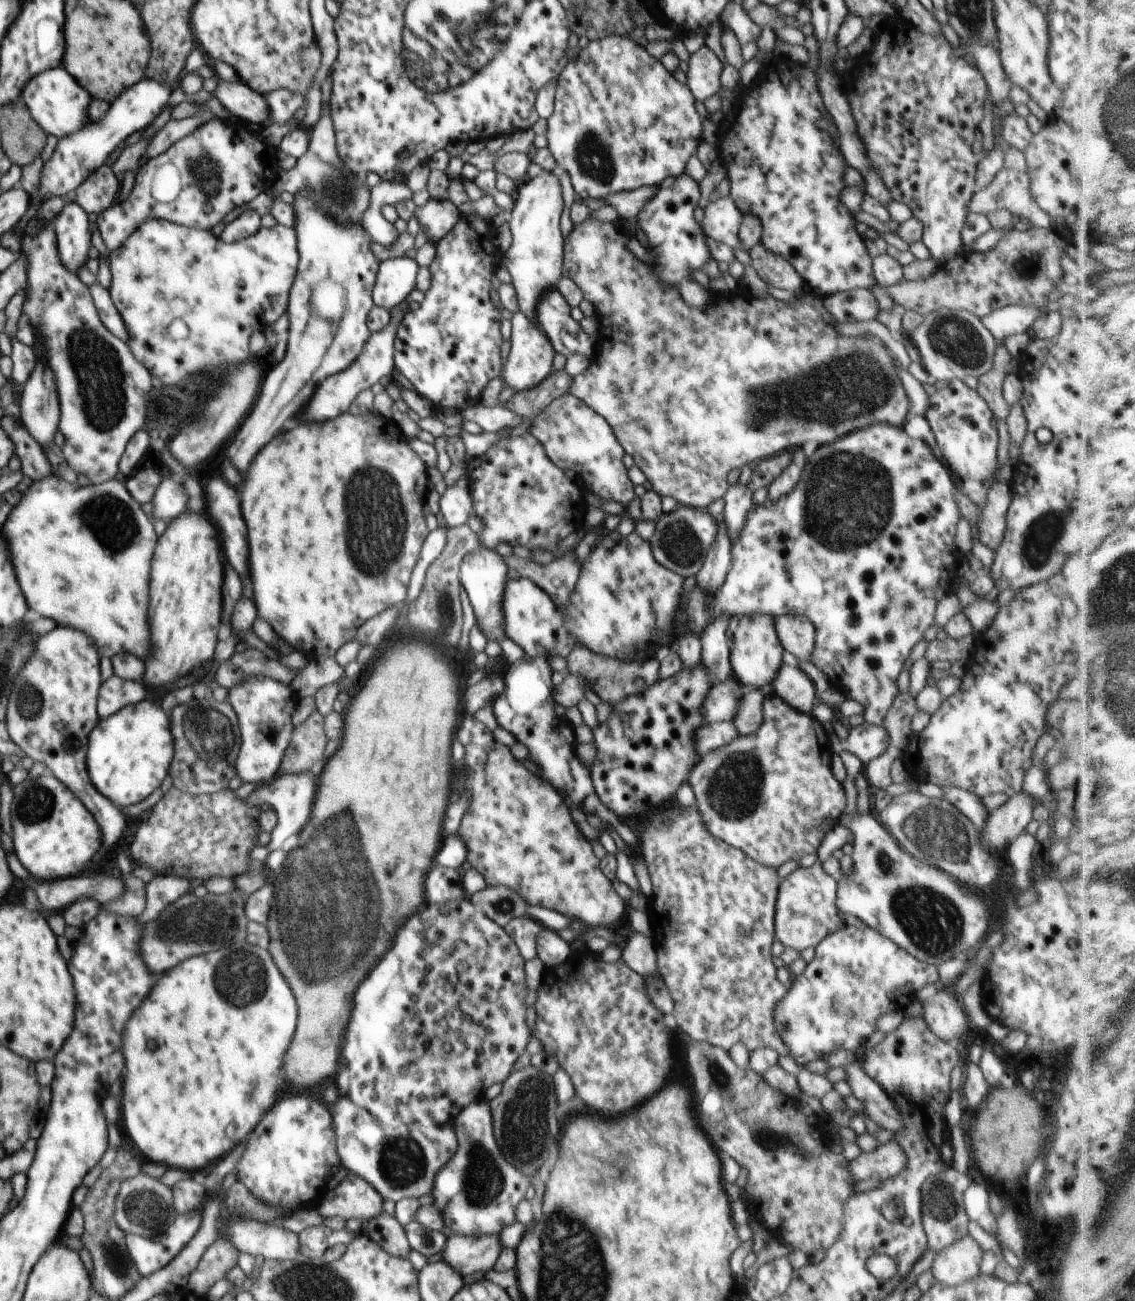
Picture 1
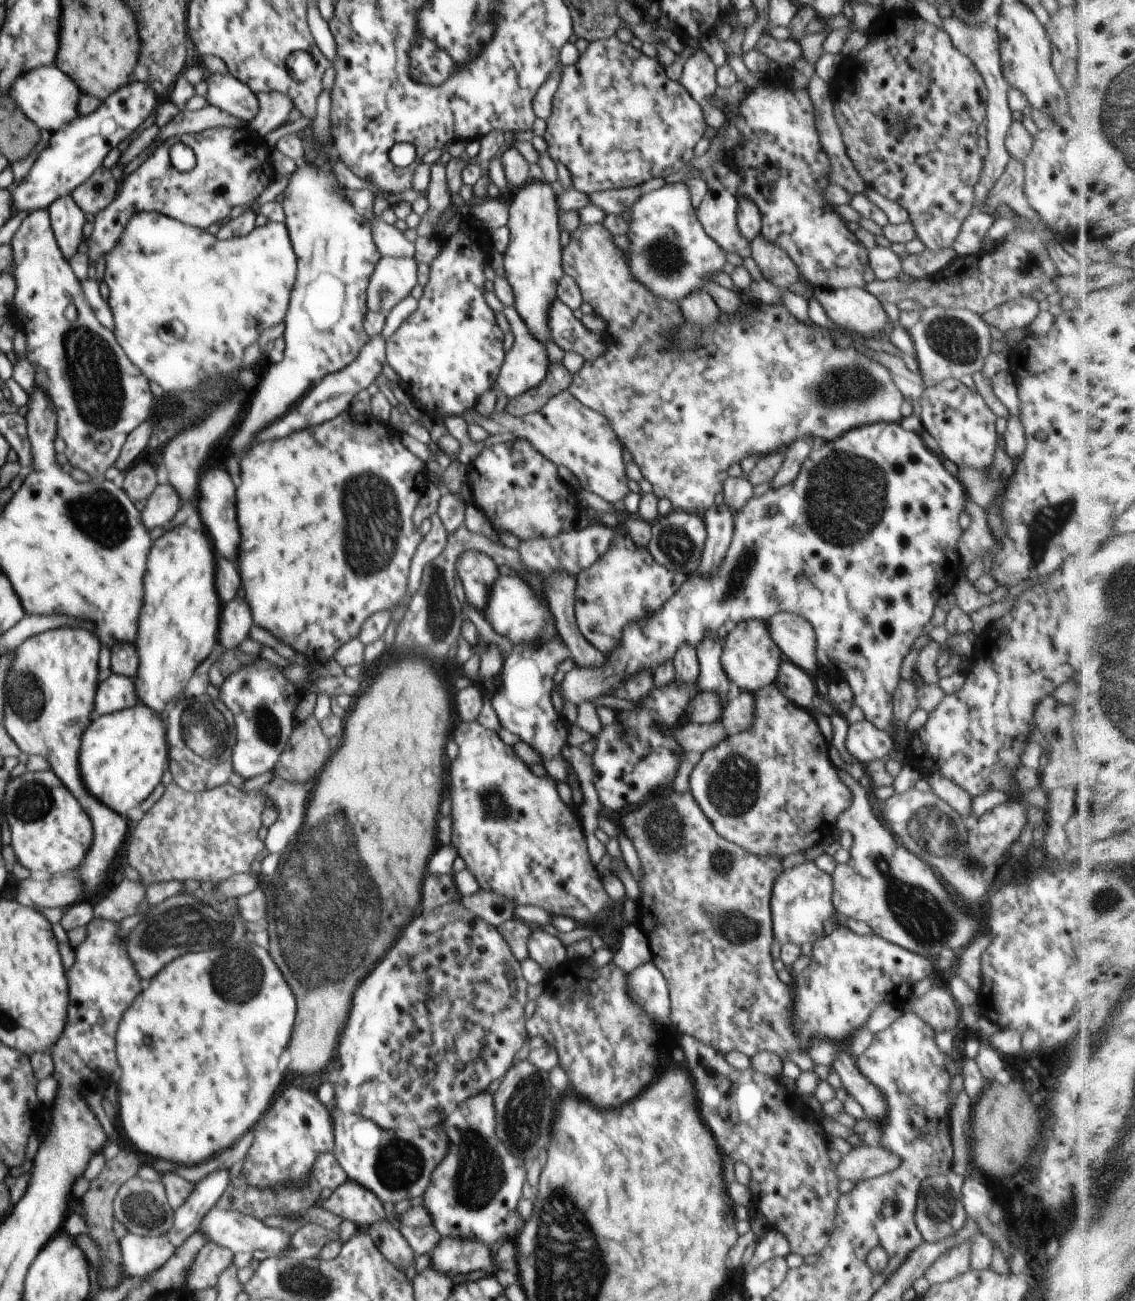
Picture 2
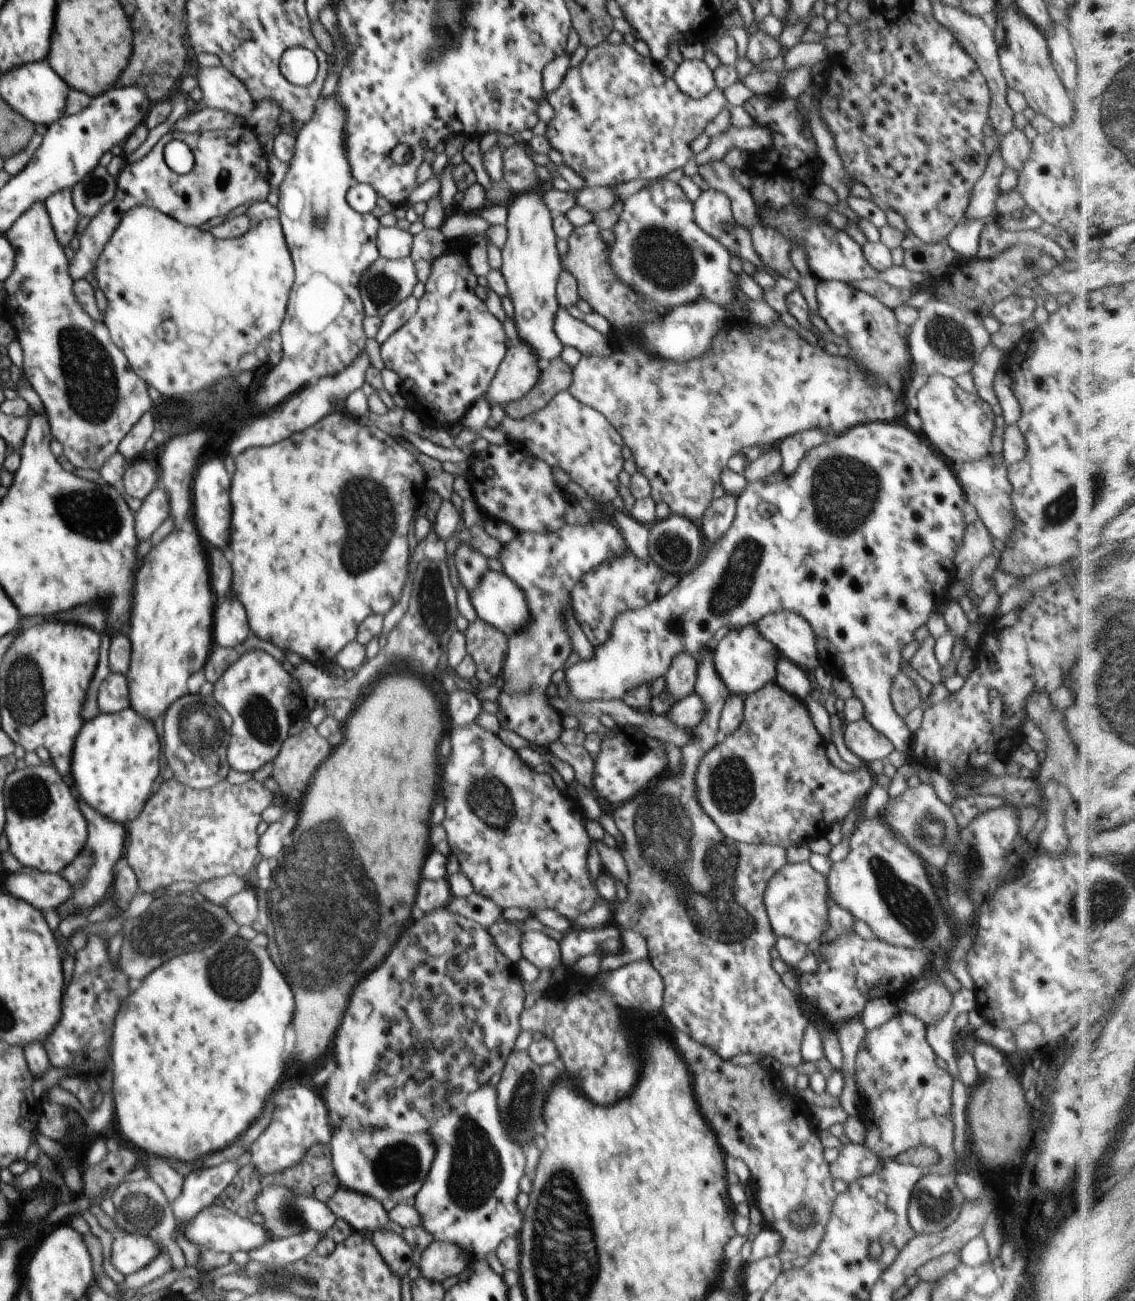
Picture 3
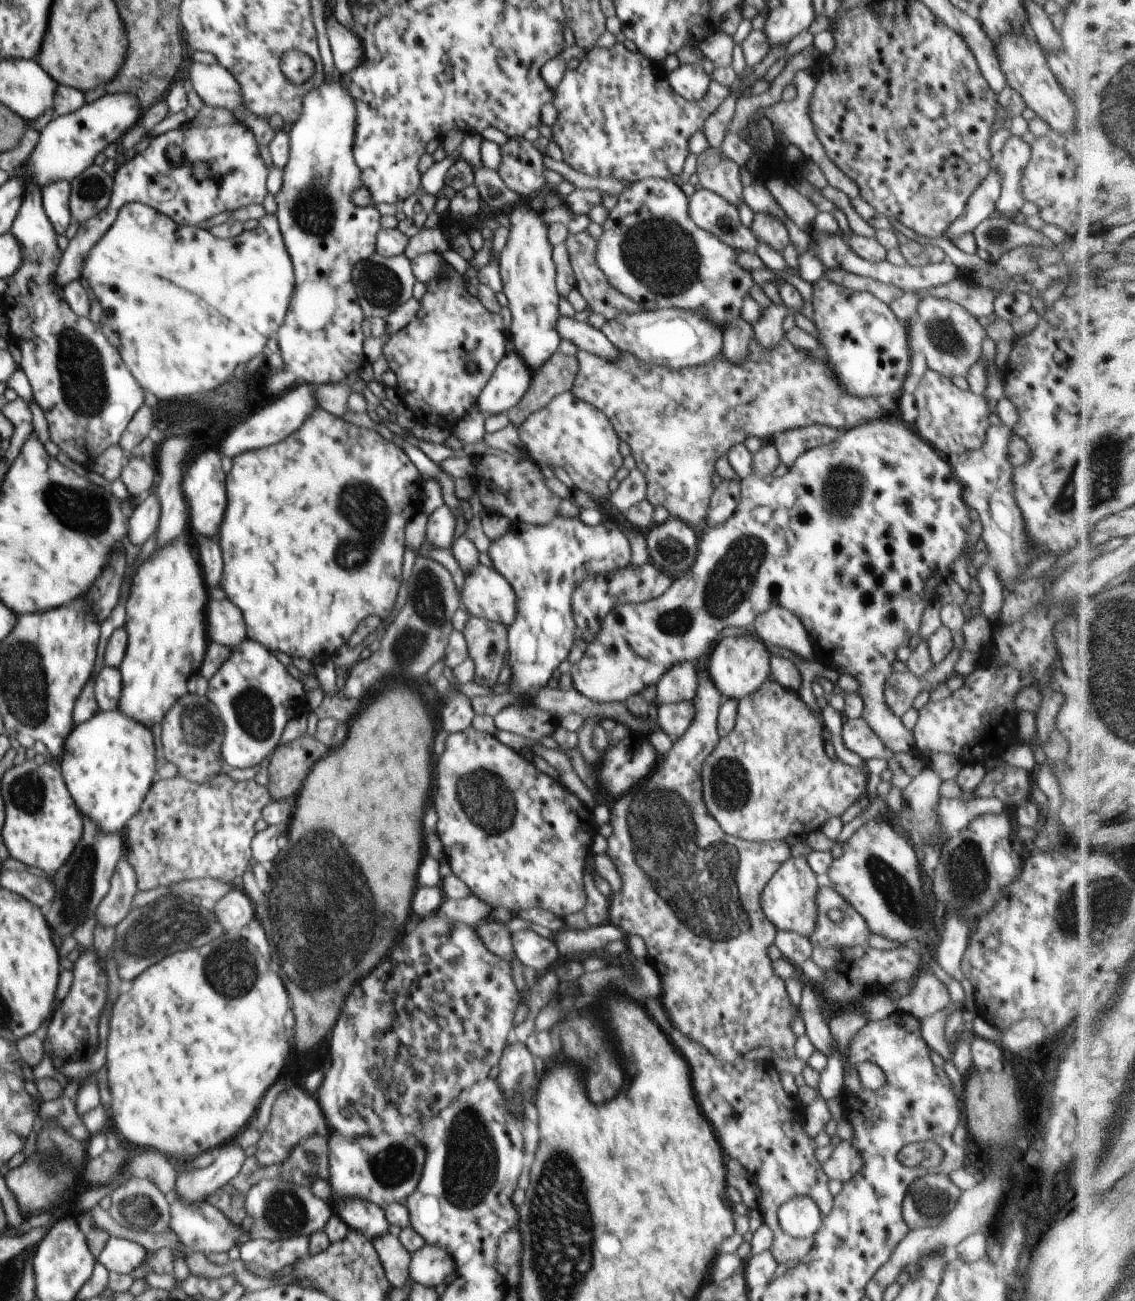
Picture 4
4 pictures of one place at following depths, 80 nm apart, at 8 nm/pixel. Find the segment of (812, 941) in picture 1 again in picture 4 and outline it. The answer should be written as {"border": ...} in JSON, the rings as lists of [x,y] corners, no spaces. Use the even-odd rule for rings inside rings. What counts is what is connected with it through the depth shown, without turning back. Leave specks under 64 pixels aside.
{"border":[[[803,856],[786,859],[786,862],[783,862],[771,876],[762,891],[761,905],[764,914],[775,926],[776,931],[792,931],[803,937],[810,937],[815,931],[819,915],[816,895],[820,888],[816,875]]]}

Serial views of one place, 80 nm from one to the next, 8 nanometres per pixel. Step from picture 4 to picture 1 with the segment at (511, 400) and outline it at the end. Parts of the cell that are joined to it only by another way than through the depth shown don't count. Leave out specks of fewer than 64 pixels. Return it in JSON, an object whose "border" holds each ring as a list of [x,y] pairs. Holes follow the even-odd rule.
{"border":[[[518,312],[514,313],[509,321],[511,322],[511,349],[501,376],[505,384],[517,393],[540,384],[554,370],[555,350],[548,335],[543,332],[536,320],[533,321],[524,313]]]}

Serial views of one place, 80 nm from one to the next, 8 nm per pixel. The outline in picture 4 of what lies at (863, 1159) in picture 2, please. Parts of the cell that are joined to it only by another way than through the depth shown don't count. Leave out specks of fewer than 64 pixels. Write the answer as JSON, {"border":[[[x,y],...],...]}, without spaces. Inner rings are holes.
{"border":[[[842,1140],[835,1147],[830,1159],[823,1163],[824,1172],[832,1180],[845,1183],[853,1178],[863,1167],[863,1158],[860,1151],[850,1142]]]}

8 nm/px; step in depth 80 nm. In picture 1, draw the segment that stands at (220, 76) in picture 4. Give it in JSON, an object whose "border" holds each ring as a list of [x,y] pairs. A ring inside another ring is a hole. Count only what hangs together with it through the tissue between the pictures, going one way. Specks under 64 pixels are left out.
{"border":[[[218,79],[218,88],[214,96],[230,111],[237,122],[267,125],[270,111],[265,95],[241,81],[230,83]]]}

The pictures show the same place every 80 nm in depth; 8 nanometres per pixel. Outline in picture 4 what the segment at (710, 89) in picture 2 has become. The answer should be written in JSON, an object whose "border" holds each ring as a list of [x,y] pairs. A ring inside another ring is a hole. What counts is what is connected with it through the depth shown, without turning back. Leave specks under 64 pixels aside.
{"border":[[[683,64],[665,75],[671,87],[689,101],[704,98],[712,80],[704,71],[702,64]]]}

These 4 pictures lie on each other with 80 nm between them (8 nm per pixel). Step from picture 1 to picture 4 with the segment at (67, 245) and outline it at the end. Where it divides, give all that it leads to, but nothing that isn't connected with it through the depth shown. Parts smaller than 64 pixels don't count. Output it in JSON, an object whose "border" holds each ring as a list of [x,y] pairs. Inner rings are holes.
{"border":[[[68,181],[50,183],[41,190],[43,207],[58,235],[65,235],[72,222],[70,210],[71,184]]]}

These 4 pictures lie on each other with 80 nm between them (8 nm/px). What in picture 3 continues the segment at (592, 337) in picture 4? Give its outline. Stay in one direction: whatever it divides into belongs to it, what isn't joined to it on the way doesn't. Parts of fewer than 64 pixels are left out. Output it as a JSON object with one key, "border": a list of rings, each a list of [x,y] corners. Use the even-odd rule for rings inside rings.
{"border":[[[564,307],[555,314],[554,332],[563,346],[572,346],[584,357],[605,357],[612,354],[606,335],[571,316]]]}

